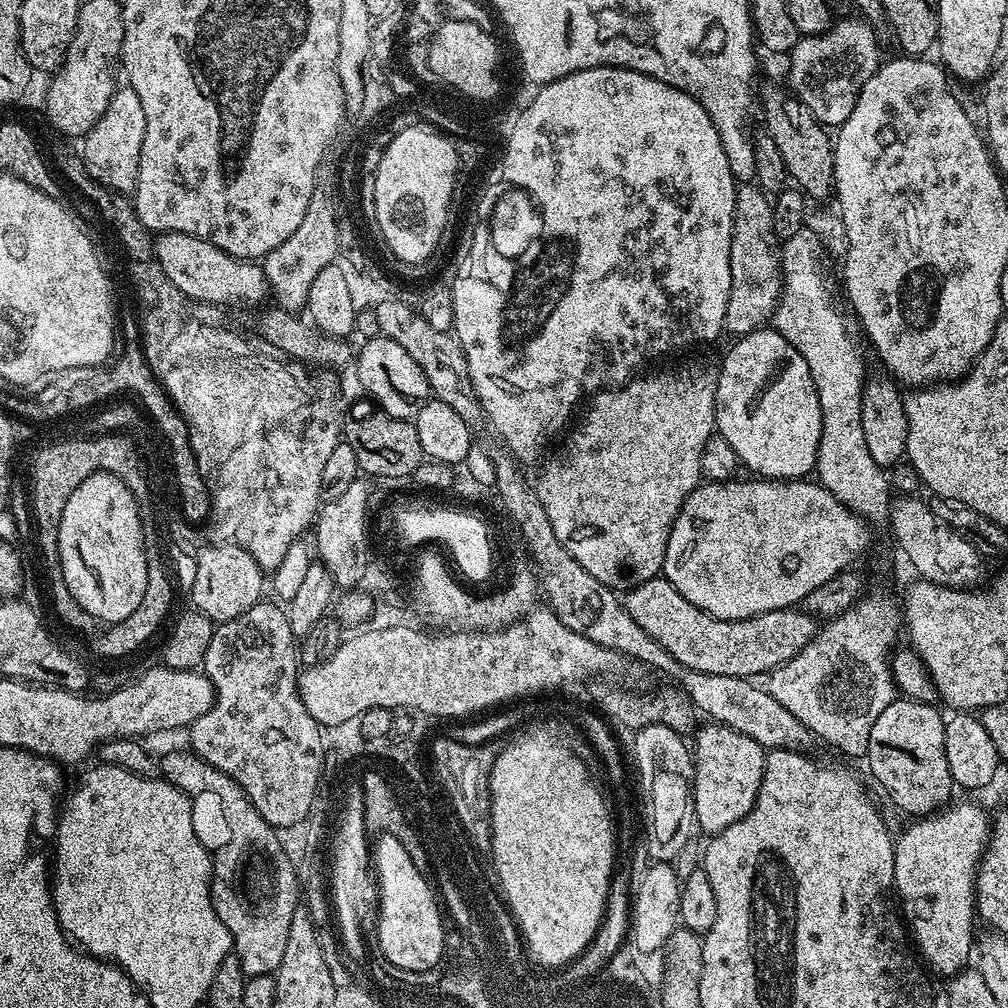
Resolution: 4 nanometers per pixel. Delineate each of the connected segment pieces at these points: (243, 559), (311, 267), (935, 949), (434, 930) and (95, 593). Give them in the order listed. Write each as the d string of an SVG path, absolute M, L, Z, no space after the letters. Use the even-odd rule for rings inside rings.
M238 545L201 547L196 556L196 569L192 572L192 604L195 611L209 616L214 622L223 622L238 618L238 614L246 614L250 606L261 603L263 592L266 592L266 573L254 562L254 558Z
M323 186L314 191L310 198L310 206L306 210L306 218L302 218L302 226L282 242L270 254L263 257L262 267L264 276L268 279L271 295L276 295L275 303L281 308L300 310L308 303L310 285L318 270L322 270L335 258L335 229L332 224L332 197L329 196L329 187Z
M949 803L927 816L913 819L912 825L894 840L896 853L892 883L903 919L906 921L907 931L918 952L920 947L919 955L922 960L924 955L925 960L923 963L929 969L932 967L934 971L941 972L944 978L951 978L961 971L969 963L974 952L972 920L977 919L976 867L980 865L980 855L984 852L990 831L989 813L984 813L976 804L956 803Z
M381 835L379 837L381 840L377 842L375 841L374 847L371 849L371 863L374 865L374 875L376 879L376 885L379 888L379 911L376 918L376 925L374 927L374 934L376 934L376 940L380 943L380 948L384 951L383 959L390 963L393 963L394 966L400 966L402 970L410 970L410 971L433 971L440 964L442 957L444 955L443 952L446 952L445 938L444 932L446 929L446 923L442 917L440 917L440 912L442 914L441 905L438 903L437 893L434 891L433 885L430 883L428 885L428 880L423 876L421 865L416 864L411 860L410 856L406 852L406 847L402 846L401 842L392 836Z
M114 473L90 474L90 478L76 487L70 498L66 498L62 510L61 529L58 530L62 578L65 579L70 594L101 625L107 626L122 622L122 618L130 618L130 614L138 610L138 602L142 602L142 594L146 594L146 578L148 577L144 544L140 508L132 497L131 490Z

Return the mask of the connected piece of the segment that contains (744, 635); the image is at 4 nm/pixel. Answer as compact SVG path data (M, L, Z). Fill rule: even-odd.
M793 606L782 610L770 610L766 614L751 616L745 620L726 620L726 626L736 626L736 630L680 630L676 632L676 624L672 624L672 632L651 632L650 638L658 642L671 654L675 660L682 662L682 666L688 666L691 670L701 671L702 674L741 676L745 678L763 677L771 673L772 669L790 662L802 646L806 646L816 637L818 631L817 617L809 616L799 607Z

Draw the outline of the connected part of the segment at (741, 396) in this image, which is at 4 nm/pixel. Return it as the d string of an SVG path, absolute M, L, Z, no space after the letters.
M771 326L755 328L733 344L716 374L716 432L730 442L741 465L757 477L807 477L816 467L822 406L806 358Z

